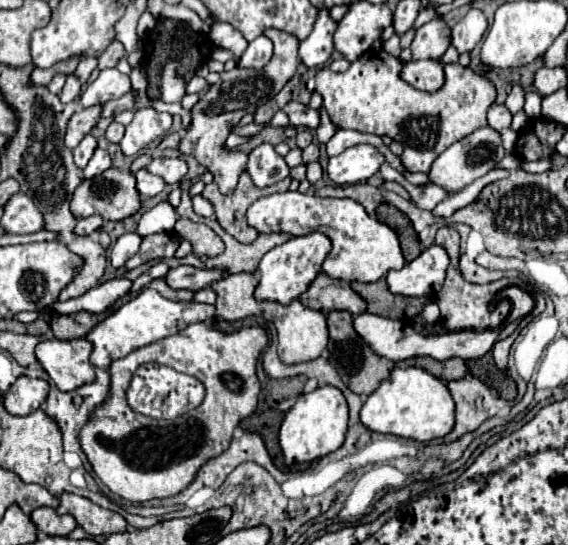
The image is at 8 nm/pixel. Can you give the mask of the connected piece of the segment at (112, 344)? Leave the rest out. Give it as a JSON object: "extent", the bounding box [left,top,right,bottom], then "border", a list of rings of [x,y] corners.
{"extent":[84,290,214,368],"border":[[[142,290],[134,300],[120,306],[116,312],[112,312],[108,318],[104,318],[100,324],[96,324],[84,338],[92,342],[92,354],[90,362],[98,368],[110,366],[112,360],[124,358],[136,348],[142,348],[146,344],[152,344],[160,338],[166,338],[170,334],[176,334],[178,330],[186,328],[194,322],[204,322],[208,318],[214,318],[214,306],[210,304],[198,304],[198,302],[172,302],[164,296],[160,296],[156,290]]]}

